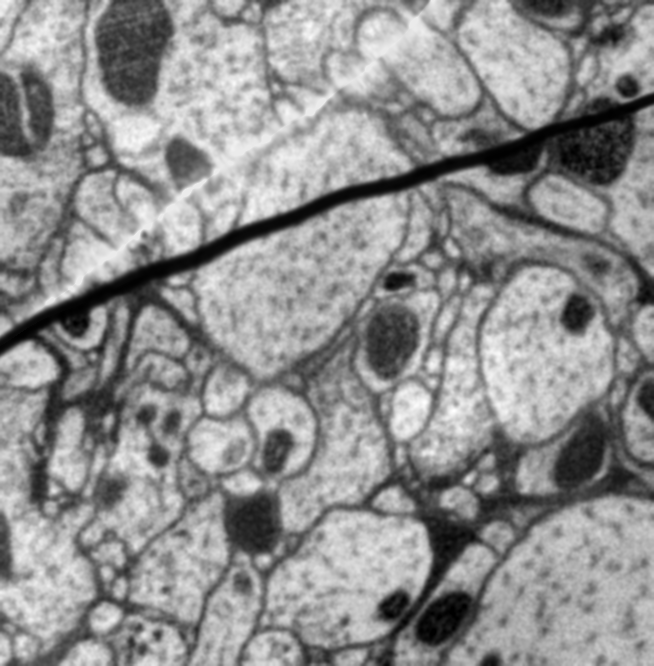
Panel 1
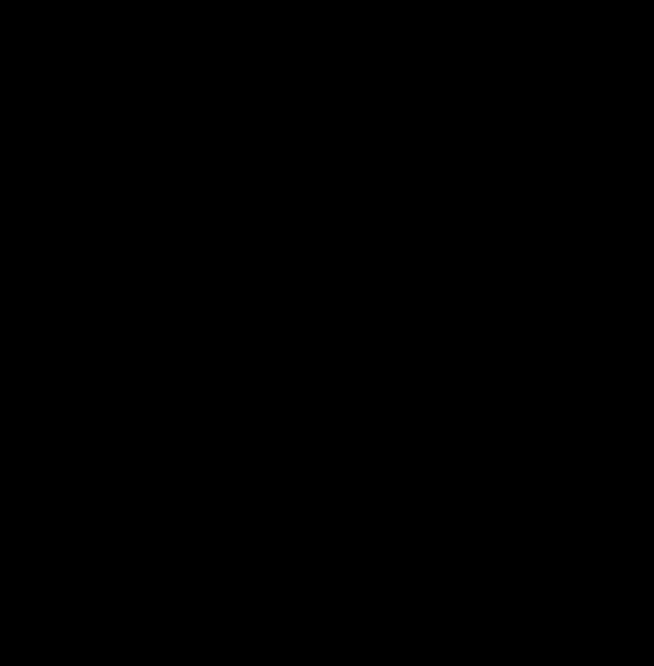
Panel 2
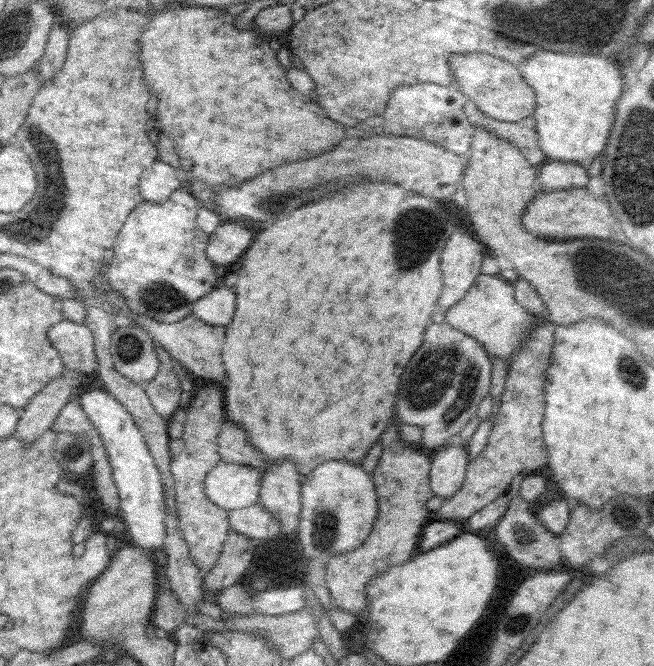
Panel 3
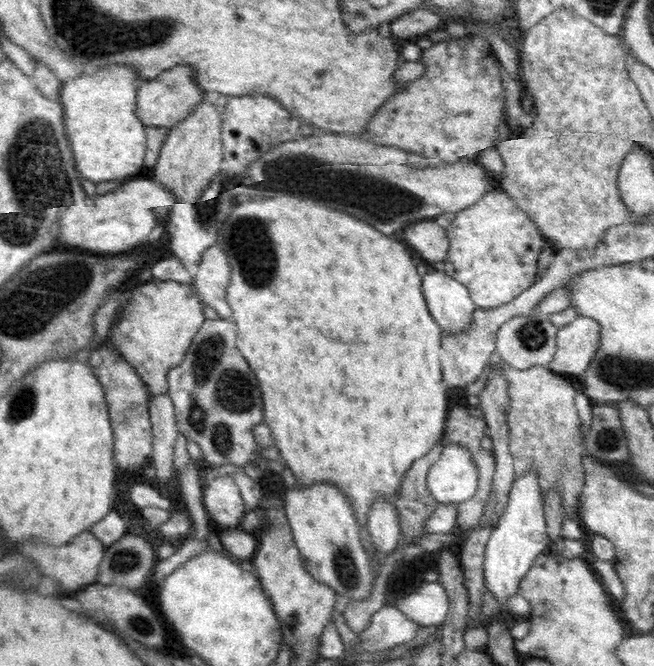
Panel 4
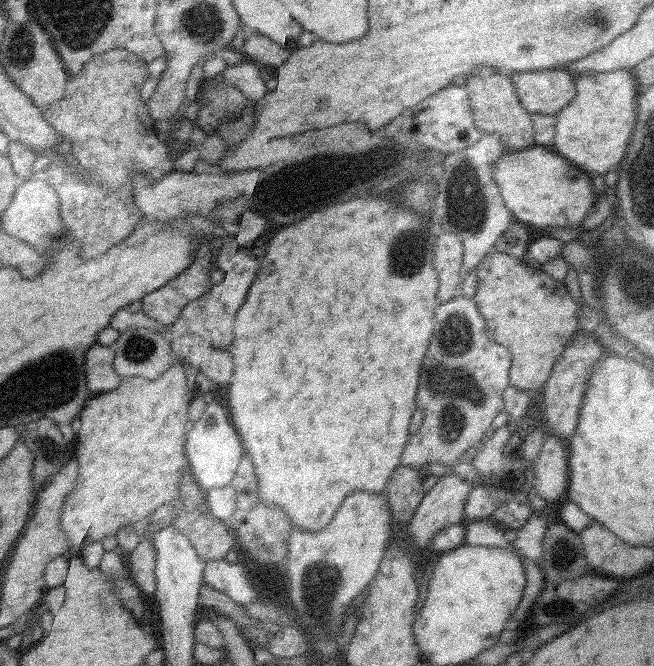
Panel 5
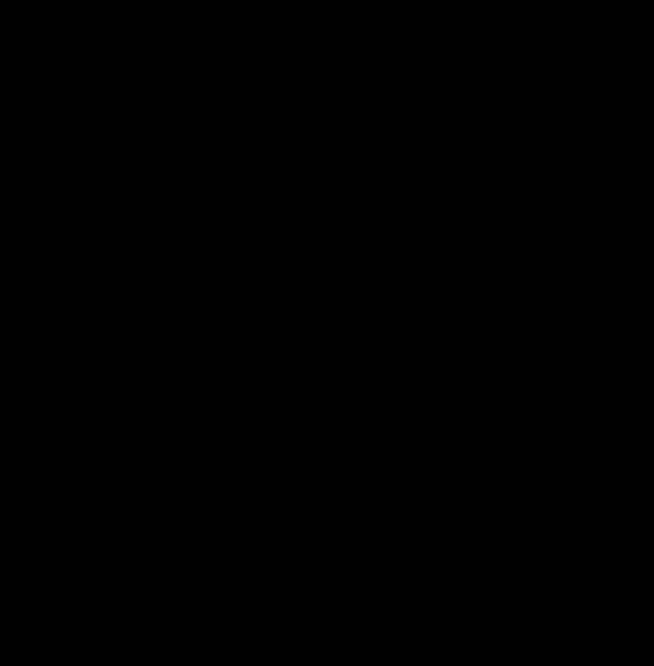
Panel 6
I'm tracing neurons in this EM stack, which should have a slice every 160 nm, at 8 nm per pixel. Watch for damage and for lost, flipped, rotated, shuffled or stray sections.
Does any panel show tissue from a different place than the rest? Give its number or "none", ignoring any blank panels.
none

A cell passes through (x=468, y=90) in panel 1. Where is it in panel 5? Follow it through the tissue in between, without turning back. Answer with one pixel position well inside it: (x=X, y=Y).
(x=541, y=92)

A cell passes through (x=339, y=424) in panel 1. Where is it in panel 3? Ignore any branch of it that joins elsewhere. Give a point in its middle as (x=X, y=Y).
(x=401, y=482)

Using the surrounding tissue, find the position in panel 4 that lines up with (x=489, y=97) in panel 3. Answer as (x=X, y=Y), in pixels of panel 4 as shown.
(x=197, y=100)

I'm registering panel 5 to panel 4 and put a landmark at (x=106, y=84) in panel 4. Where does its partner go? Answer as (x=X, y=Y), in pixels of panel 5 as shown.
(x=585, y=65)

